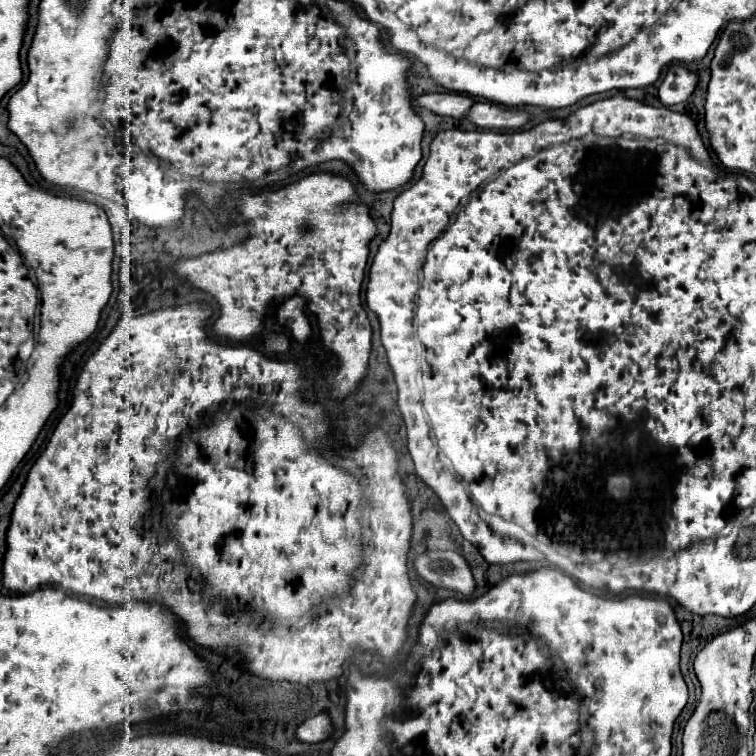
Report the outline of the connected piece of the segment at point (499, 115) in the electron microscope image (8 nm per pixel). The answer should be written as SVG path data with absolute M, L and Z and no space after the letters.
M477 102L469 112L469 122L479 128L497 128L497 130L511 130L521 128L527 124L529 114L517 108L505 108L493 102Z

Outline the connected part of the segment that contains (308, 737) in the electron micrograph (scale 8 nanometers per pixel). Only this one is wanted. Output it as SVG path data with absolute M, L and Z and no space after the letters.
M317 714L315 718L305 720L297 728L297 738L301 742L323 742L331 736L331 732L333 732L331 718L327 714Z

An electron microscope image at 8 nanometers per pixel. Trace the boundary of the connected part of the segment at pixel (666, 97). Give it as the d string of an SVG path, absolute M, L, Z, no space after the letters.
M683 64L669 66L661 86L659 86L659 98L665 106L675 106L679 102L685 102L693 90L697 88L699 76L691 70L687 70Z

